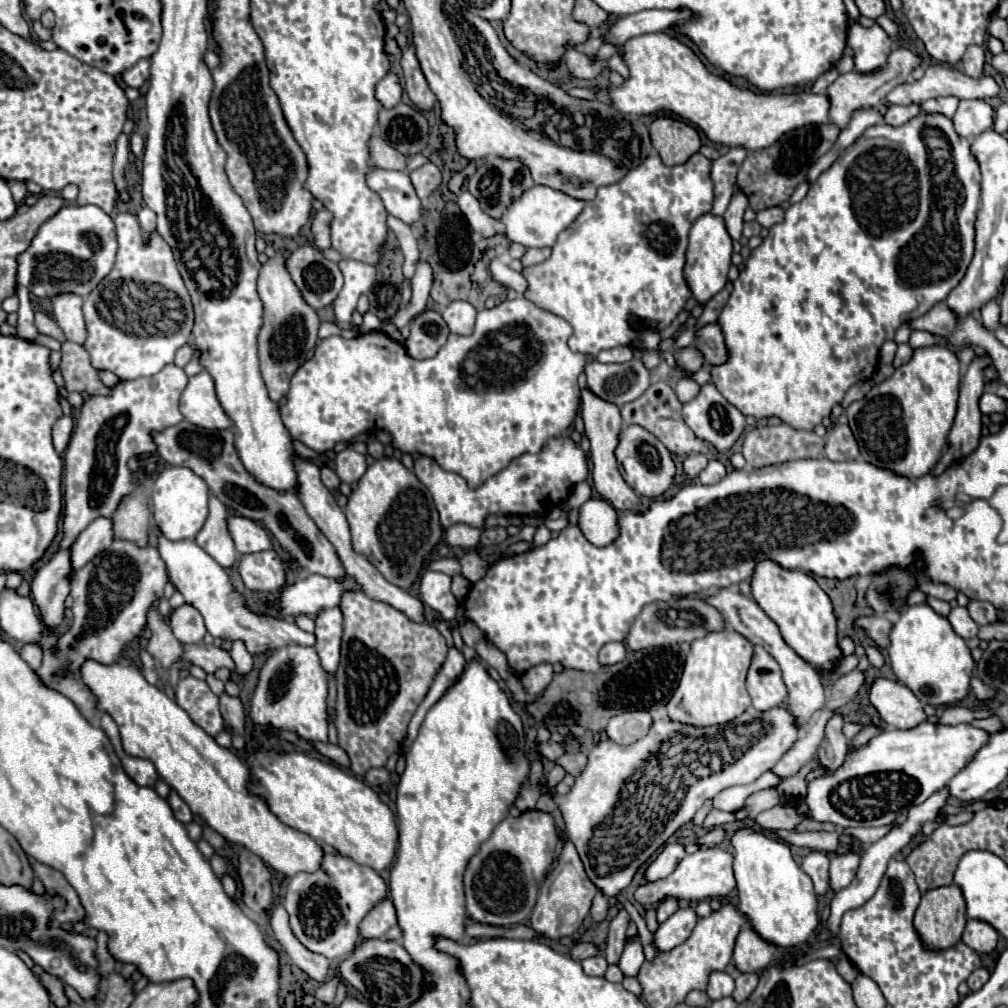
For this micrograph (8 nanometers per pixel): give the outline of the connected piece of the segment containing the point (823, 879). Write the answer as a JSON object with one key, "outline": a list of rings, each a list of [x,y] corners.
{"outline":[[[811,851],[803,859],[801,869],[811,877],[817,895],[825,895],[831,889],[829,887],[829,857],[823,851]]]}

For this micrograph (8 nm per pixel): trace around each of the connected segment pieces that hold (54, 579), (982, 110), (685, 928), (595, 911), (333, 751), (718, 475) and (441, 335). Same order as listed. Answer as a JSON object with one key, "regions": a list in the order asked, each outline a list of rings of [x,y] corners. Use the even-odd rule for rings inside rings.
{"regions":[[[[67,549],[55,553],[53,559],[39,569],[31,583],[33,603],[39,607],[41,621],[45,623],[45,627],[49,627],[49,631],[55,631],[63,623],[63,603],[69,595],[69,573],[71,561]]],[[[971,99],[971,101],[959,101],[959,107],[953,115],[953,127],[957,135],[973,141],[983,131],[991,129],[993,125],[993,109],[987,101]]],[[[691,907],[677,909],[665,923],[657,927],[653,933],[653,943],[657,951],[671,951],[673,947],[681,945],[693,931],[697,923],[697,915]]],[[[597,891],[595,899],[593,899],[593,907],[591,907],[591,917],[593,917],[593,921],[601,921],[601,919],[605,919],[607,909],[609,909],[609,901],[607,901],[607,897],[601,895],[601,891]]],[[[313,743],[313,747],[327,759],[331,759],[333,763],[341,765],[341,767],[349,767],[349,757],[347,753],[339,747],[339,745],[331,745],[331,743]]],[[[711,459],[709,465],[699,473],[699,481],[705,483],[705,485],[711,485],[711,483],[721,481],[725,475],[727,475],[725,465],[721,461],[717,461],[717,459]]],[[[423,311],[409,323],[409,337],[405,339],[407,353],[415,359],[437,355],[449,337],[449,327],[437,311]]]]}

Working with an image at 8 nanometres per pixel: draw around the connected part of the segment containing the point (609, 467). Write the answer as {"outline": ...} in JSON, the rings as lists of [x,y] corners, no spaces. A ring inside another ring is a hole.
{"outline":[[[583,389],[581,391],[581,403],[583,403],[583,409],[581,409],[581,415],[583,415],[583,421],[585,421],[585,433],[591,441],[591,461],[593,461],[593,481],[595,481],[595,489],[599,491],[599,495],[603,499],[607,499],[615,509],[619,511],[629,511],[629,509],[637,509],[637,503],[639,503],[639,497],[637,493],[623,481],[619,469],[617,469],[617,461],[615,461],[615,447],[619,443],[619,433],[623,429],[623,419],[621,419],[621,413],[619,413],[619,407],[609,403],[609,401],[603,401],[601,397],[593,395],[593,391],[589,389]]]}

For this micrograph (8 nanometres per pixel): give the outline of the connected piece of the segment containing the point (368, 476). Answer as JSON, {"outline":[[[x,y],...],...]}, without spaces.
{"outline":[[[393,457],[369,465],[345,505],[345,517],[351,527],[353,549],[365,555],[389,583],[405,591],[419,579],[425,559],[443,539],[443,527],[427,487]]]}

